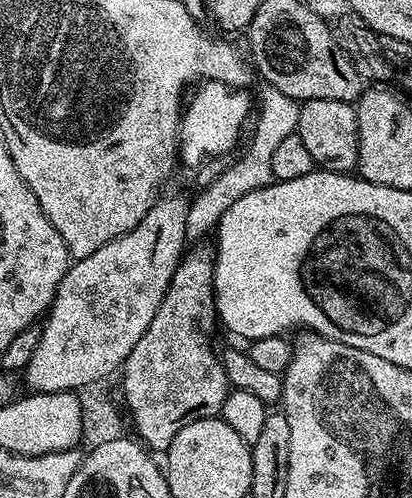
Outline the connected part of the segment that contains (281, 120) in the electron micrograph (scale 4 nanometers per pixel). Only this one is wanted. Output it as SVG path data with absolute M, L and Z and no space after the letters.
M264 84L263 90L257 93L257 112L254 114L255 134L243 153L243 158L236 165L231 165L204 193L199 193L189 201L189 215L187 216L187 240L199 243L204 240L207 232L218 226L221 215L241 199L241 195L249 195L249 191L257 191L261 187L272 184L273 181L273 154L275 149L299 127L300 102L294 101L289 95L277 91L277 87Z

